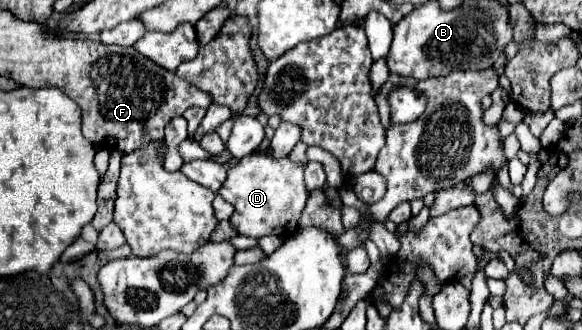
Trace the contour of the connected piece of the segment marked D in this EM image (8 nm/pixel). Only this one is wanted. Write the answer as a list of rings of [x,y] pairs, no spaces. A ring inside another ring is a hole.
[[[268,155],[242,157],[238,165],[228,171],[228,179],[218,193],[234,207],[234,213],[230,217],[232,227],[240,235],[256,239],[266,235],[290,237],[298,227],[308,199],[308,191],[304,185],[304,167],[296,167],[288,159],[274,161]]]

